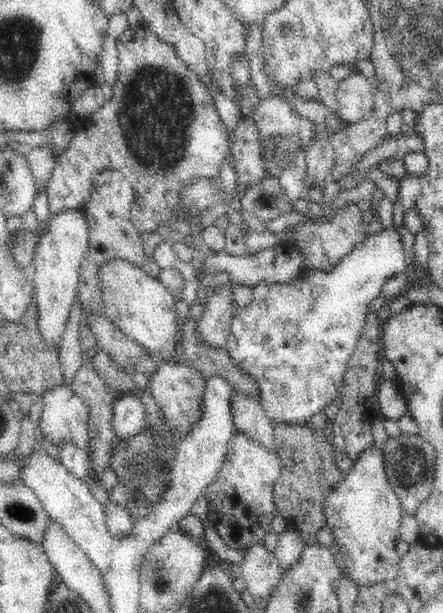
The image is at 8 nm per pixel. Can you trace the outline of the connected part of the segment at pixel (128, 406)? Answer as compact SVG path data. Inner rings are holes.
M127 392L117 398L110 420L114 442L128 441L134 435L142 433L142 428L146 426L144 416L148 411L140 399L140 393L137 392Z

